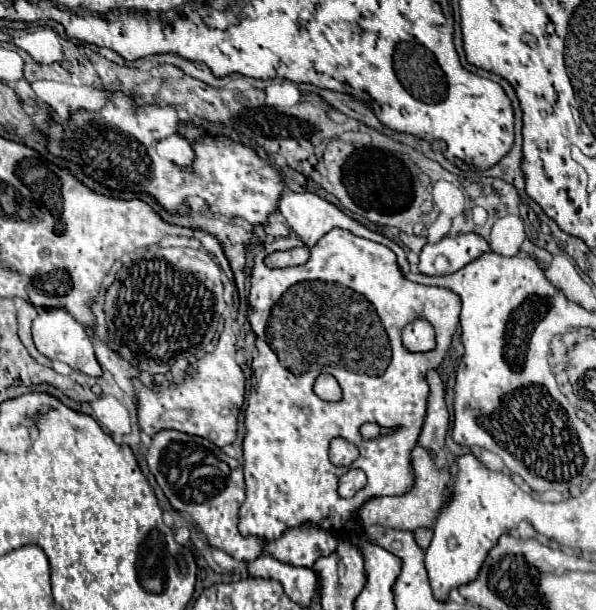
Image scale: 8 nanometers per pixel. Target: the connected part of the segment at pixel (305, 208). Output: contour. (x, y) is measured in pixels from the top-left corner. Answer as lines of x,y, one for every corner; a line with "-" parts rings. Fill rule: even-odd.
285,191
285,193
281,195
281,199
279,199
277,211
285,217
287,225
289,225
289,227
299,235
299,239
301,239
307,247
313,247
313,245
321,239
321,235
323,235
323,233
327,233
327,231
331,231
333,227
341,227
341,229
351,231
351,233
353,233
353,235
357,235
357,237
365,237
365,239
371,239
371,241
375,241
375,243
387,245
391,251
395,251
401,271
403,271
405,275
409,273
409,261
407,261
407,257
405,257
405,251
403,251
397,243
389,241
387,237
383,237
383,235
379,235
379,233
375,233
375,231
369,231
367,227
363,227
363,225
361,225
361,223
357,223
355,219
347,217
347,215
345,215
341,209
337,209
333,203
327,203
325,199
321,199
321,197
319,197
319,195
315,195
315,193
309,193
309,191
303,191
303,193

